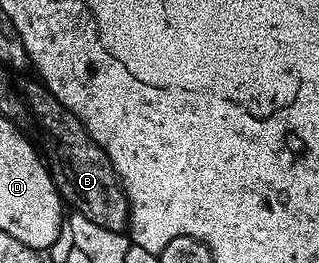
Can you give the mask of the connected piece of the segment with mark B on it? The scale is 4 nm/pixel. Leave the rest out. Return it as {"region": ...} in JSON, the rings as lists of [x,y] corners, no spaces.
{"region":[[[30,76],[22,82],[20,79],[19,86],[23,91],[28,113],[31,118],[33,114],[37,121],[43,158],[57,190],[61,193],[62,203],[70,211],[87,216],[87,220],[99,224],[99,228],[107,228],[111,232],[124,231],[129,225],[129,201],[107,152],[103,152],[103,148],[95,144],[81,121],[67,108],[63,108],[63,104],[59,104],[59,100],[55,100],[55,96],[40,85],[36,77]]]}

